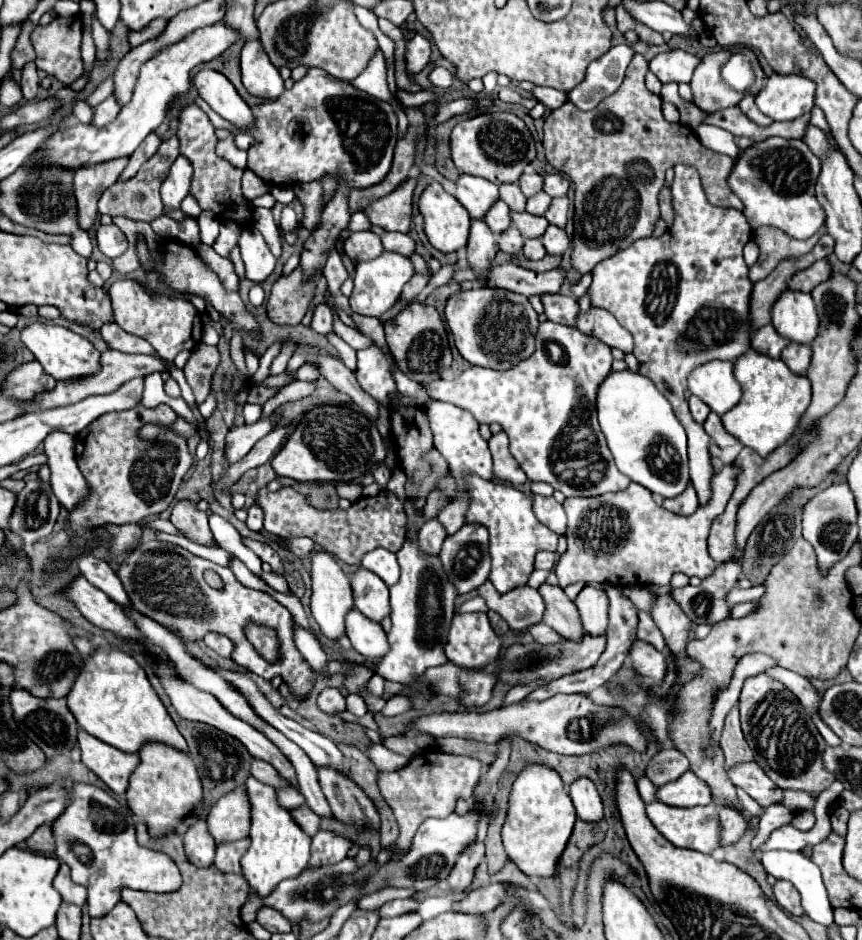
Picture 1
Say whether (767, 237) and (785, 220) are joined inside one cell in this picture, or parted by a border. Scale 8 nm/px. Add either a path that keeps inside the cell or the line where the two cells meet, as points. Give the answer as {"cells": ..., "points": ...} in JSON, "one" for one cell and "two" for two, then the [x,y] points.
{"cells":"two","points":[[753,231],[762,226],[771,226],[783,230],[792,238],[807,240],[817,231],[822,230]]}

